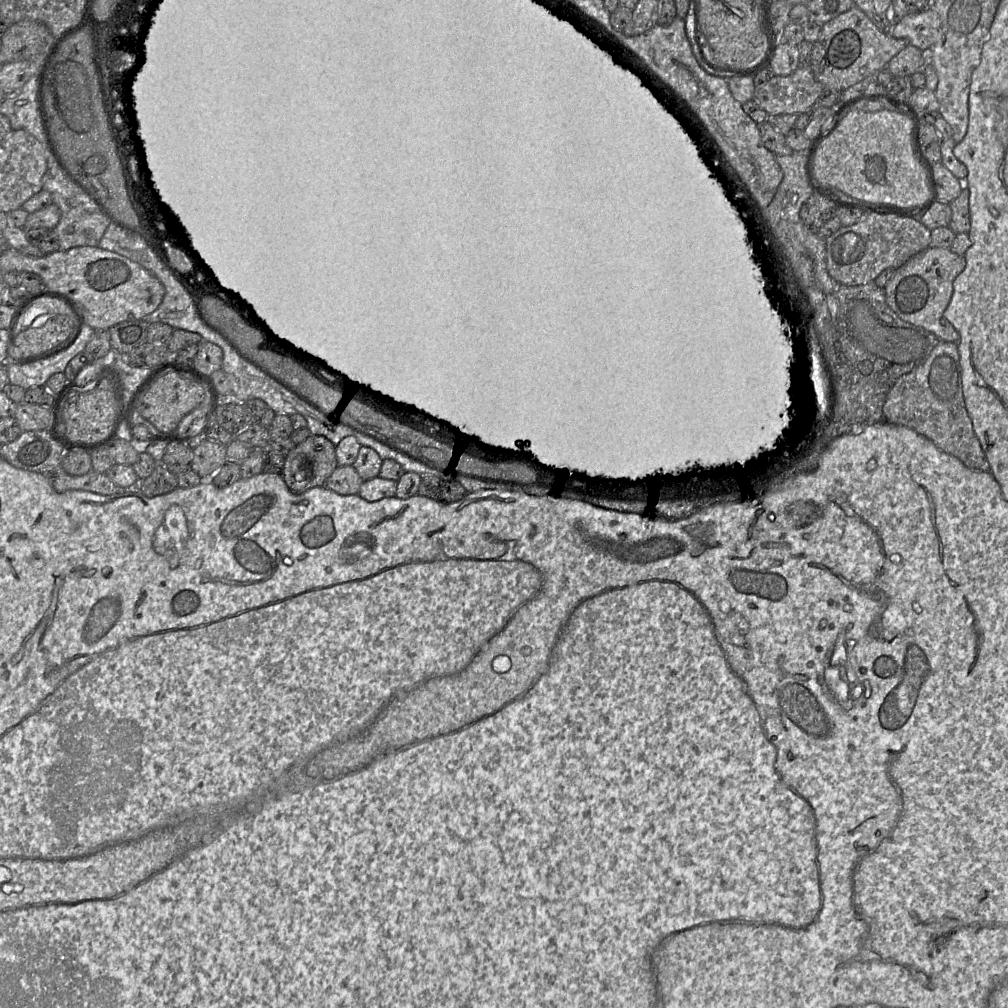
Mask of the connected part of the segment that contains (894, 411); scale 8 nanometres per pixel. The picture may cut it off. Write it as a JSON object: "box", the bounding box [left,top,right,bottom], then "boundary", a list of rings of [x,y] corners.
{"box":[883,341,990,472],"boundary":[[[940,341],[922,364],[898,378],[887,394],[883,405],[883,415],[884,421],[913,429],[931,440],[942,451],[958,458],[968,468],[990,472],[990,464],[974,433],[972,421],[965,407],[957,343]]]}

